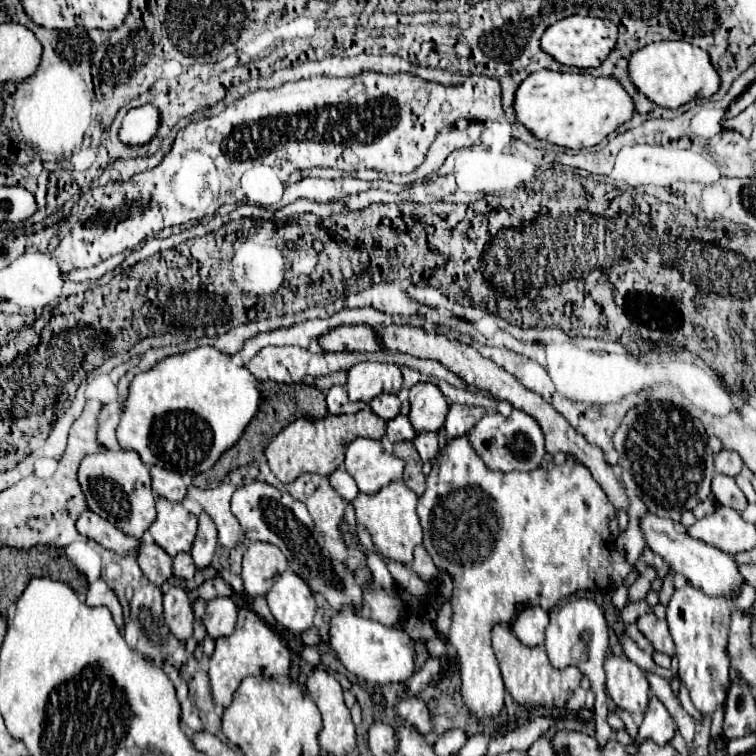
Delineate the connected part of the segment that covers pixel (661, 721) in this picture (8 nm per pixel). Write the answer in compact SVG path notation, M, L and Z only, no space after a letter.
M652 695L648 709L644 713L644 721L638 729L637 743L642 743L644 739L652 739L656 745L662 747L672 741L674 733L676 733L676 725L672 723L672 717L668 715L668 711L664 711L664 705L660 703L660 699Z

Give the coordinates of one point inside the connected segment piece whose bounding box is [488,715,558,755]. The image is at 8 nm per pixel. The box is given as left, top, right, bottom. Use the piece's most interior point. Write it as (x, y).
(522, 738)

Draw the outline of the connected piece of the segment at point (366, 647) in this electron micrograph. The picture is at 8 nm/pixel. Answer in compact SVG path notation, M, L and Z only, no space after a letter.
M334 613L328 619L328 647L352 675L366 683L400 683L414 675L414 641L402 629L384 627L356 613Z

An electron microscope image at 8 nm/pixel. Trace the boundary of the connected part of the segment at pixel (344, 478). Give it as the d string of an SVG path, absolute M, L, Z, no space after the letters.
M340 465L332 475L328 475L328 481L332 483L332 489L334 489L344 501L354 501L354 497L358 495L358 487L356 487L354 479L344 471L342 465Z

